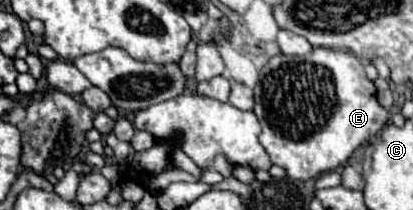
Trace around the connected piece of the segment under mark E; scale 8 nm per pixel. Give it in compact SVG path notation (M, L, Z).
M313 48L313 52L305 56L277 54L269 58L259 72L253 112L261 122L259 142L271 162L285 168L293 180L309 180L339 168L365 140L375 136L389 122L389 110L377 102L375 84L365 76L363 62L353 52L333 48Z

